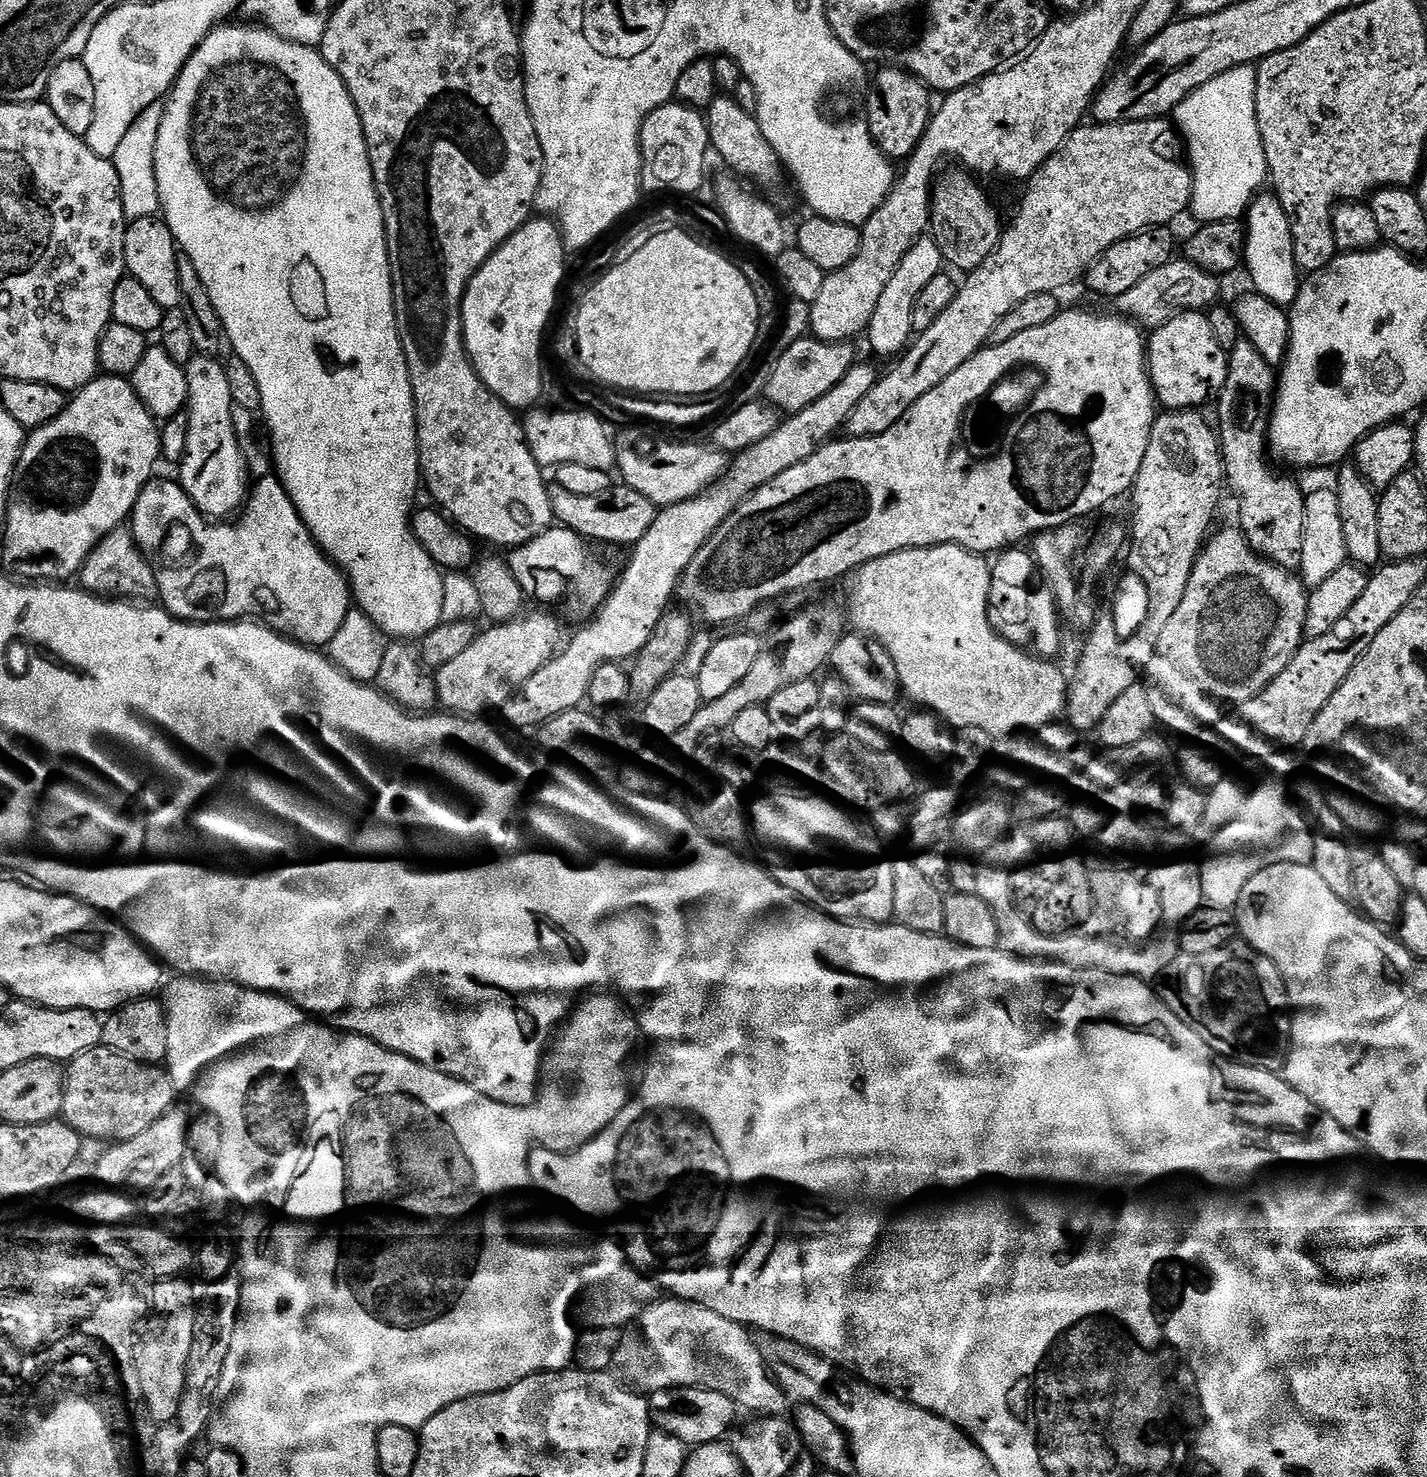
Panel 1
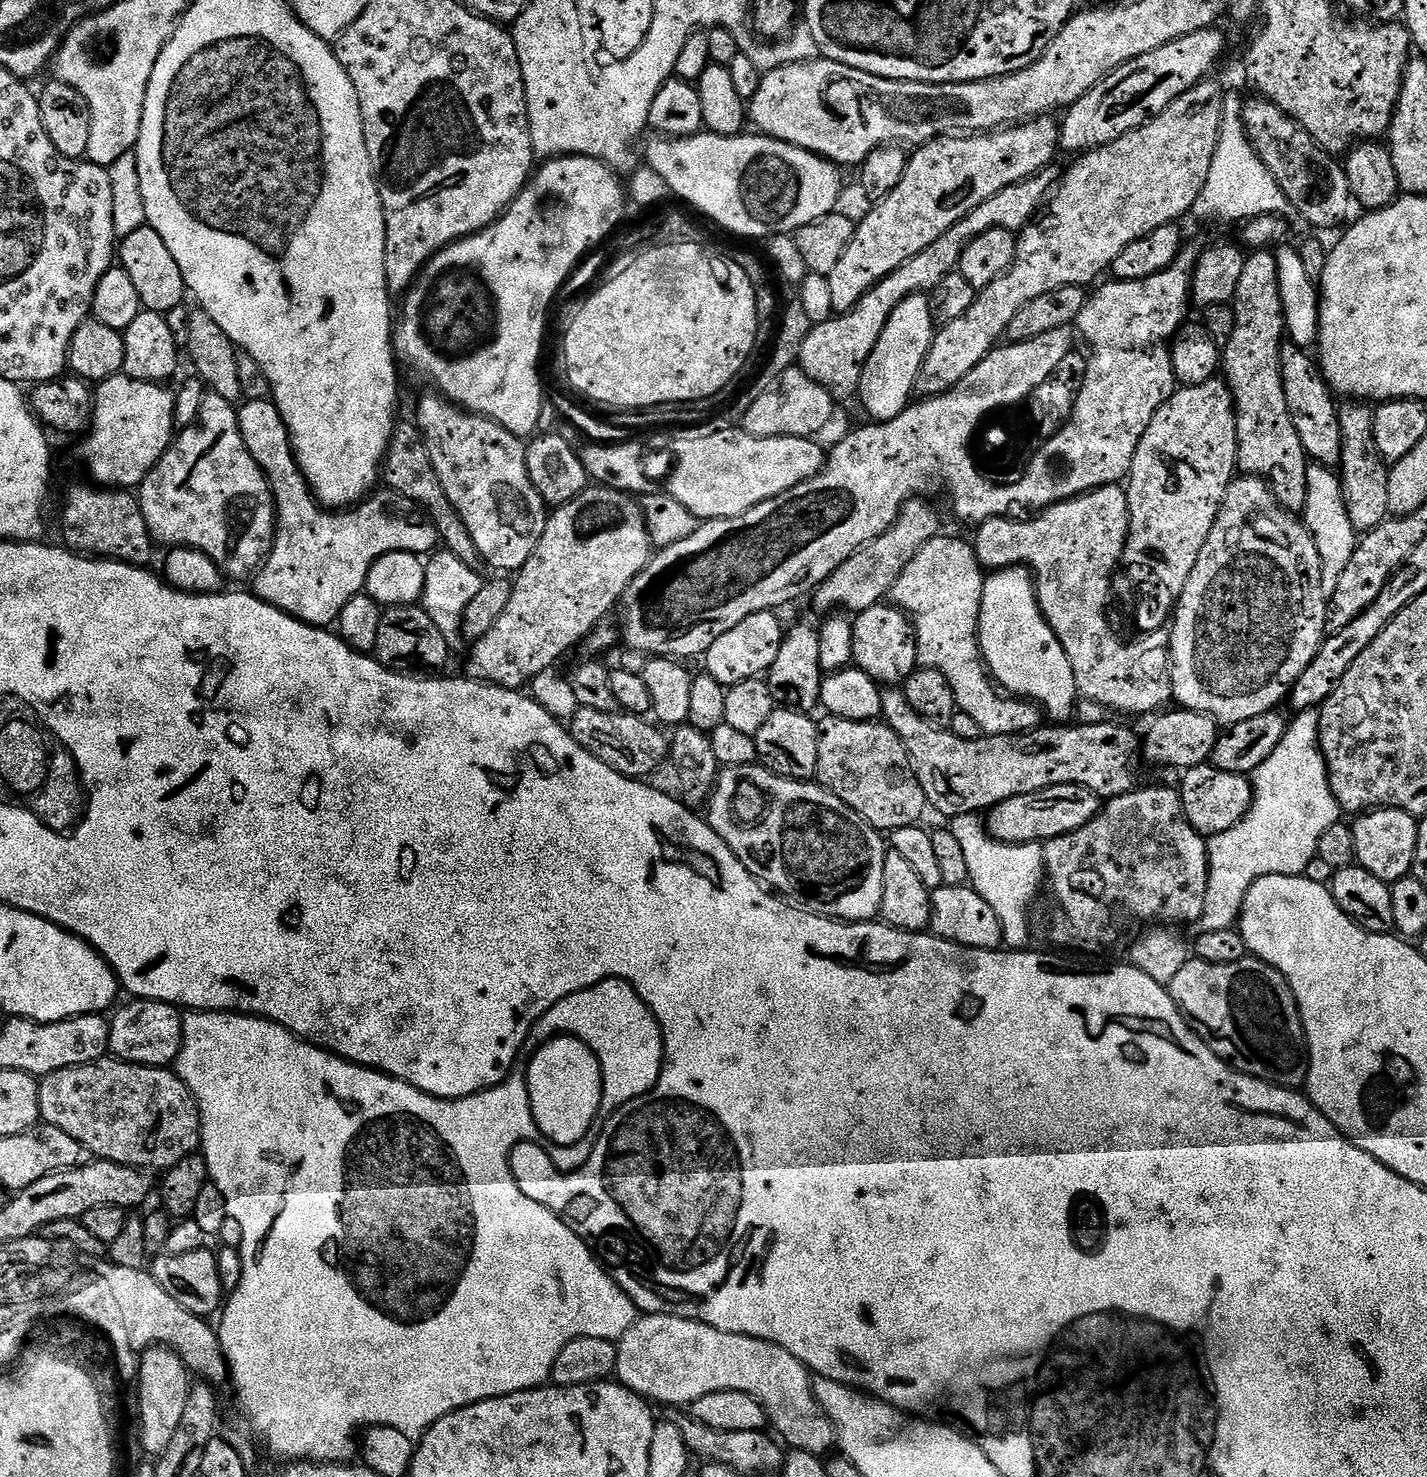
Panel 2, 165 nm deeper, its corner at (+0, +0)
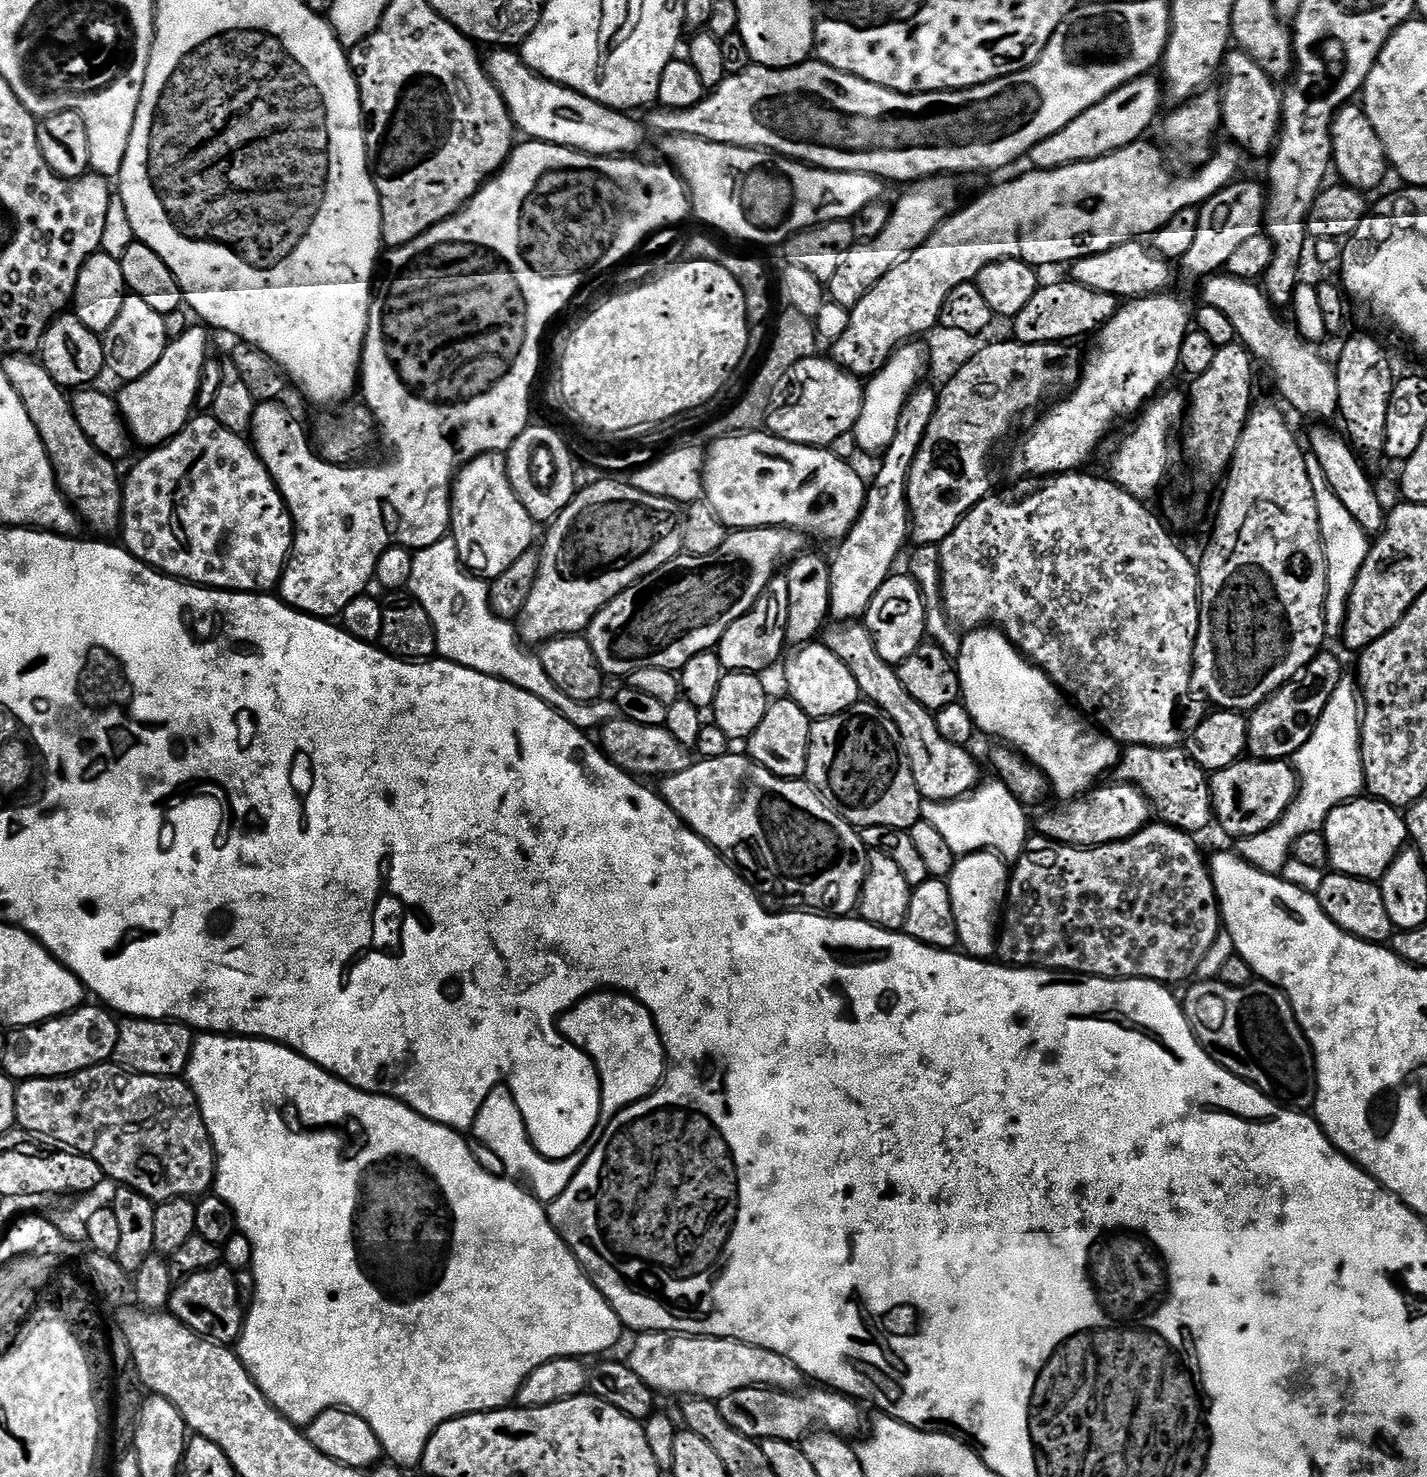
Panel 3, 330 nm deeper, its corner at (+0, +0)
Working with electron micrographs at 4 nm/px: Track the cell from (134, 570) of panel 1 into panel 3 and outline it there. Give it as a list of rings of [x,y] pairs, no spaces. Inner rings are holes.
[[[5,356],[2,371],[14,386],[18,398],[22,398],[22,406],[26,406],[26,414],[30,414],[30,422],[34,422],[42,438],[42,446],[46,446],[56,484],[76,509],[76,515],[97,532],[93,532],[97,537],[112,538],[115,532],[117,535],[124,518],[124,485],[122,476],[116,473],[117,461],[106,458],[96,449],[94,442],[86,438],[86,430],[78,426],[69,393],[50,378],[39,359]]]

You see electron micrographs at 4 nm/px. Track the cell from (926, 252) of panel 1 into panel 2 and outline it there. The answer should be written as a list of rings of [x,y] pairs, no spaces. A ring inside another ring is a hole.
[[[916,292],[894,306],[894,314],[890,314],[890,320],[886,322],[886,328],[882,330],[882,336],[878,338],[860,379],[858,401],[872,415],[869,417],[873,421],[898,418],[898,414],[902,414],[908,407],[916,392],[916,380],[920,377],[924,359],[936,334],[937,329],[932,323],[932,311],[925,293]]]

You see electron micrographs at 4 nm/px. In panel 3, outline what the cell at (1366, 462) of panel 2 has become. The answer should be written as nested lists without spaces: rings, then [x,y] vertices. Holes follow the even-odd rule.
[[[1352,336],[1345,342],[1340,357],[1334,360],[1334,367],[1338,382],[1338,416],[1344,419],[1343,431],[1347,439],[1357,453],[1365,457],[1379,457],[1386,446],[1386,414],[1390,411],[1390,394],[1398,379],[1397,373],[1392,373],[1391,358],[1374,337]]]

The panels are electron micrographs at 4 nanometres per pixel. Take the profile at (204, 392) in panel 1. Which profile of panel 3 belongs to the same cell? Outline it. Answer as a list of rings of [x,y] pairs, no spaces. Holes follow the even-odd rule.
[[[196,414],[188,421],[187,426],[167,444],[161,444],[159,448],[151,449],[132,468],[132,473],[126,476],[124,485],[124,518],[122,521],[123,547],[127,548],[137,560],[143,564],[149,564],[157,572],[163,572],[165,576],[174,576],[177,580],[189,584],[198,584],[206,588],[218,588],[234,592],[254,592],[268,594],[280,583],[280,577],[284,574],[284,568],[288,565],[288,558],[292,554],[292,542],[294,539],[294,525],[292,513],[284,504],[284,499],[272,476],[266,470],[266,466],[260,461],[255,447],[241,433],[226,430],[222,422],[218,422],[210,414]]]

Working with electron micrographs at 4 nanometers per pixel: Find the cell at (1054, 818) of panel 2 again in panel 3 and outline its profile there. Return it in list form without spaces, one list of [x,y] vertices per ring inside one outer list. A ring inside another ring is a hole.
[[[1111,783],[1105,788],[1097,786],[1075,800],[1061,803],[1061,808],[1046,813],[1040,820],[1039,835],[1075,848],[1097,848],[1138,834],[1138,830],[1145,828],[1153,819],[1154,809],[1151,800],[1133,784]]]

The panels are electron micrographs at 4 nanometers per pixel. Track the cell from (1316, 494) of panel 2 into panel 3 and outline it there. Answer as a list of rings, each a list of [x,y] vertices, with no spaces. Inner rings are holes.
[[[1305,455],[1306,470],[1310,474],[1310,482],[1314,486],[1314,498],[1318,502],[1318,522],[1326,554],[1326,602],[1324,603],[1324,626],[1329,637],[1341,635],[1348,609],[1350,590],[1354,590],[1354,582],[1358,578],[1358,570],[1366,562],[1366,554],[1370,547],[1369,533],[1354,522],[1350,510],[1338,502],[1338,494],[1330,490],[1330,482],[1326,482],[1326,474],[1322,474],[1322,466],[1318,466],[1318,458]]]

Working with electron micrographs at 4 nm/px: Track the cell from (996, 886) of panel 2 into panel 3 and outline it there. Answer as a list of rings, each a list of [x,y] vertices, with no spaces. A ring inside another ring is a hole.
[[[993,782],[981,783],[971,794],[961,796],[959,800],[924,800],[920,806],[920,815],[930,826],[942,833],[942,838],[950,845],[950,850],[959,858],[972,852],[995,852],[1005,862],[1020,859],[1024,847],[1028,845],[1028,816],[1025,805],[1010,794],[1006,785]]]

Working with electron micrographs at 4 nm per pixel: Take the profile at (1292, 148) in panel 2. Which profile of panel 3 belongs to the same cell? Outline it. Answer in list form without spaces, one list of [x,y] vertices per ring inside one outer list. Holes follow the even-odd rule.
[[[1239,50],[1229,51],[1224,57],[1222,72],[1223,75],[1228,75],[1220,98],[1224,119],[1222,128],[1225,133],[1228,131],[1227,139],[1243,149],[1247,155],[1249,152],[1252,156],[1267,157],[1276,147],[1284,105],[1277,81],[1268,76],[1266,70],[1262,70],[1262,66],[1258,66],[1258,62],[1250,58],[1250,54]]]

